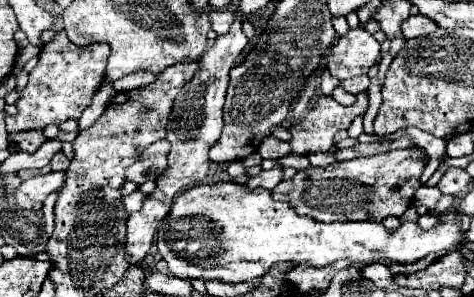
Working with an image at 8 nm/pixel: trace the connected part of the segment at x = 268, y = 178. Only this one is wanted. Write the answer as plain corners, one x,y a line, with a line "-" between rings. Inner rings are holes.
276,164
272,170
268,172
260,172
256,176
249,177
246,182
246,188
248,190
256,190
256,188
264,188
264,190
272,190
280,180
284,180
284,174
282,174
282,166

